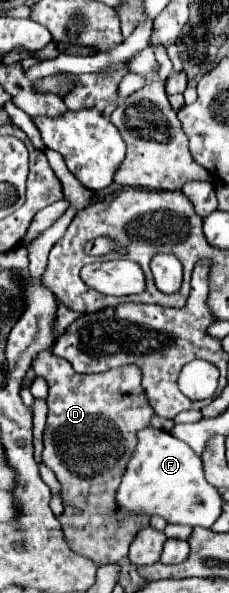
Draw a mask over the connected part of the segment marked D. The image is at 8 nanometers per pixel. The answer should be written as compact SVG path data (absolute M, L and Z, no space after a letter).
M50 349L36 355L32 369L36 375L44 377L50 385L42 461L54 471L56 479L62 485L64 513L58 517L58 521L62 525L64 539L74 553L94 561L96 565L118 563L128 555L128 547L138 535L138 531L150 525L150 517L128 517L120 525L112 517L112 513L116 511L114 493L120 485L122 473L126 469L126 461L136 445L136 431L148 427L150 417L154 415L154 409L148 405L144 391L140 387L140 369L132 365L132 367L112 369L100 375L80 375L72 369L72 365L68 365L68 361L56 357Z

